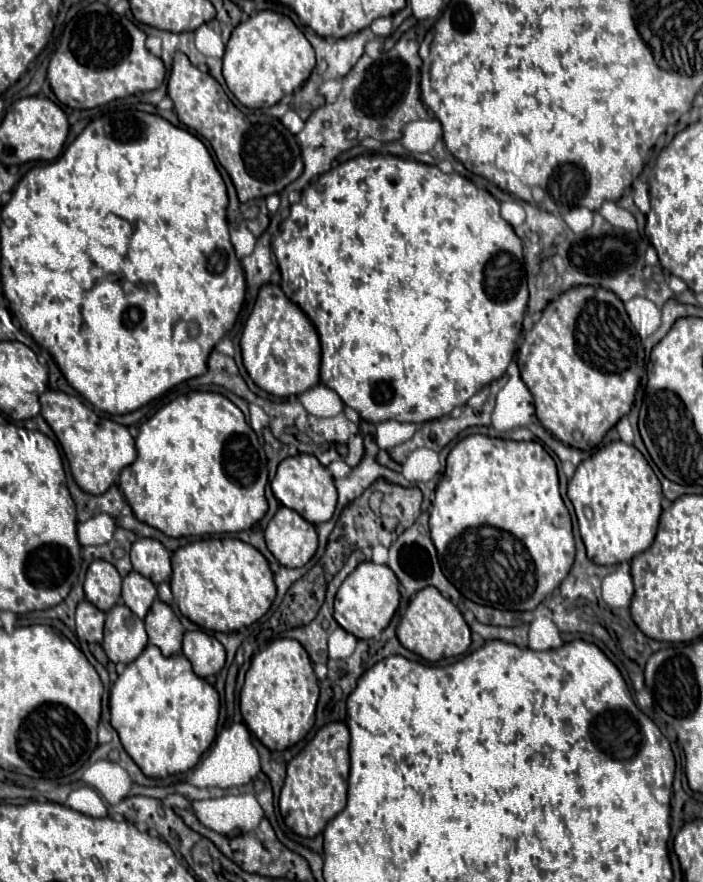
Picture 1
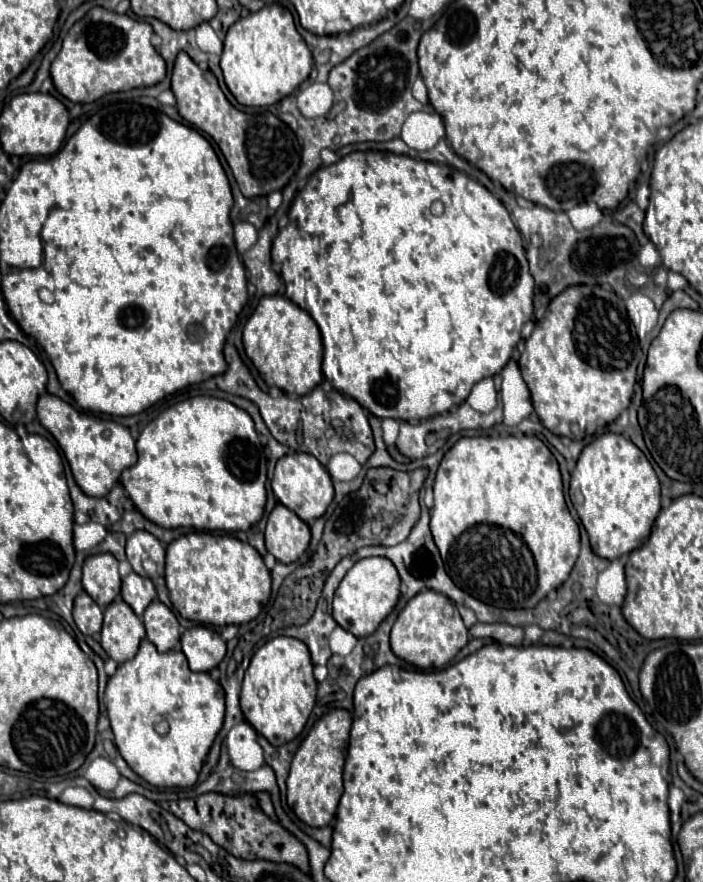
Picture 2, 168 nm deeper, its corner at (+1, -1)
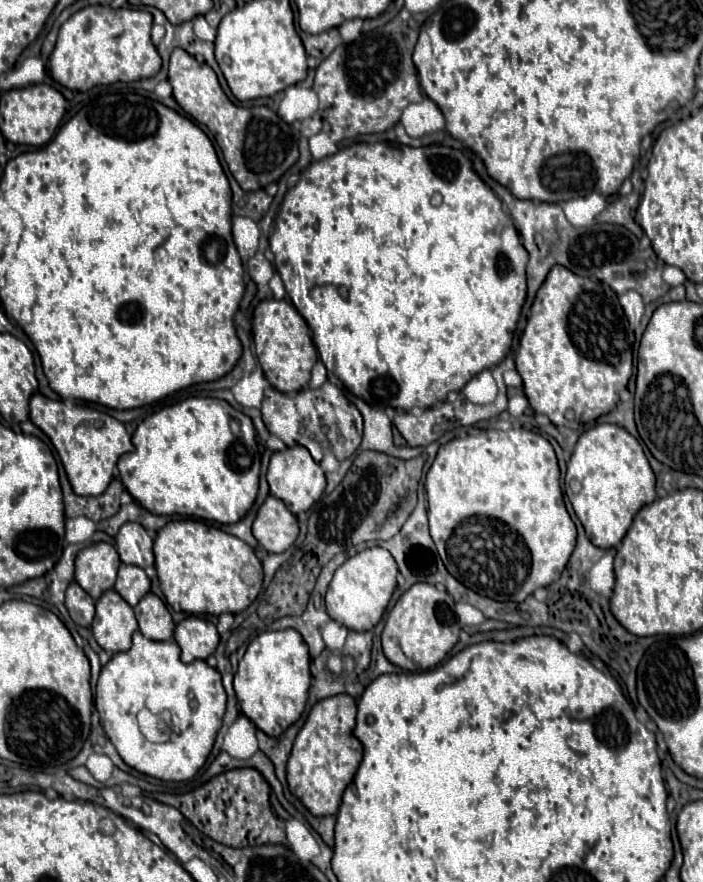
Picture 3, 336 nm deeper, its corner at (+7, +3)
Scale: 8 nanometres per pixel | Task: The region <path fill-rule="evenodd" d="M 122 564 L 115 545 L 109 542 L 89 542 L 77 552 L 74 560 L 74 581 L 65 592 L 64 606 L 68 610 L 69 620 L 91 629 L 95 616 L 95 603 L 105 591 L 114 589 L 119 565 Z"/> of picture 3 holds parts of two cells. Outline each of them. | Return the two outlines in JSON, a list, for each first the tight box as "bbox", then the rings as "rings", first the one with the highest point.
[{"bbox":[74,542,120,601],"rings":[[[89,542],[75,555],[74,581],[97,601],[105,591],[114,589],[120,564],[115,545]]]},{"bbox":[64,581,96,629],"rings":[[[76,581],[66,588],[64,606],[68,610],[69,620],[76,625],[91,629],[96,611],[95,603]]]}]

